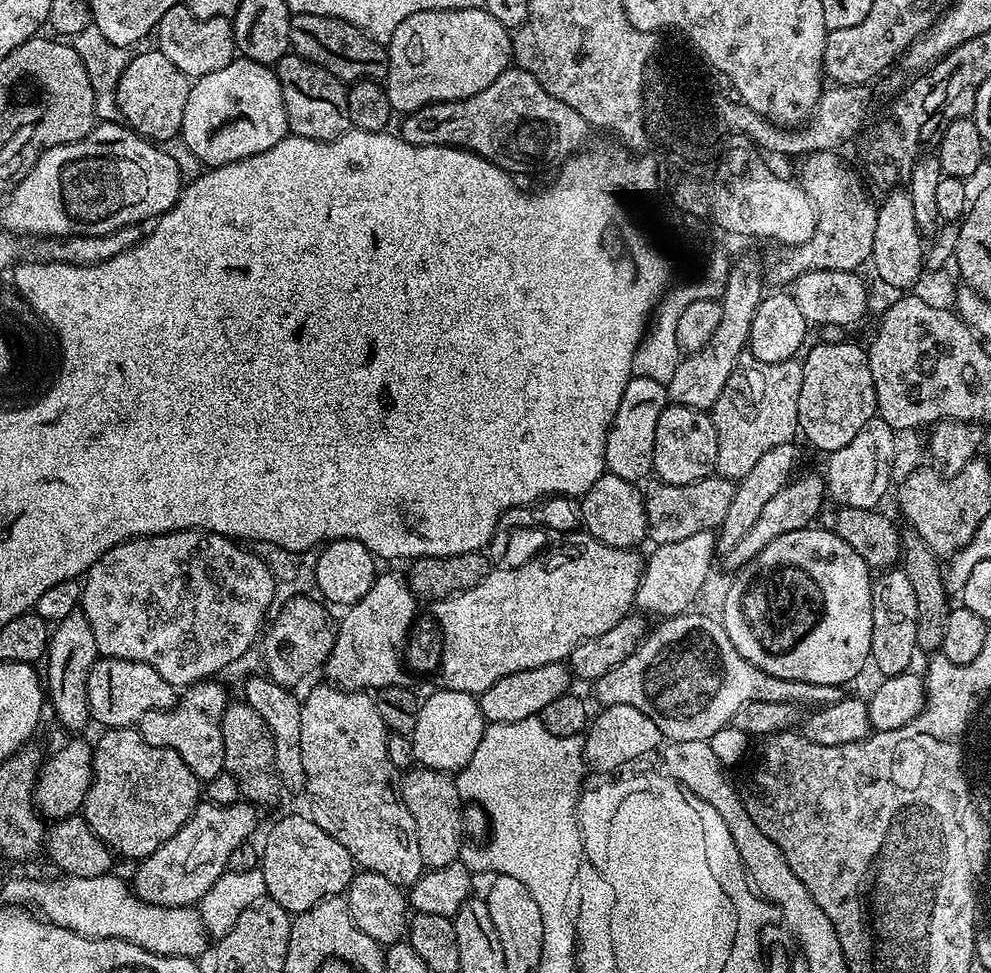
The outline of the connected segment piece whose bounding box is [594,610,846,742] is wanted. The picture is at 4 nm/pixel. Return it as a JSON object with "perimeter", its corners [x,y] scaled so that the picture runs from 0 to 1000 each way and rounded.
{"perimeter":[[[695,627],[685,633],[676,633],[665,638],[666,641],[657,646],[654,653],[643,662],[640,672],[632,676],[632,680],[624,680],[620,689],[607,693],[599,701],[601,715],[605,724],[616,726],[640,726],[648,734],[652,734],[664,746],[669,760],[674,763],[715,762],[717,756],[738,745],[741,734],[753,726],[753,721],[808,721],[816,719],[819,726],[841,724],[852,718],[854,711],[847,703],[818,703],[808,699],[781,697],[781,693],[773,693],[773,689],[765,689],[745,668],[741,668],[741,660],[737,660],[737,652],[733,652],[730,640],[718,633],[709,633],[703,627]]]}

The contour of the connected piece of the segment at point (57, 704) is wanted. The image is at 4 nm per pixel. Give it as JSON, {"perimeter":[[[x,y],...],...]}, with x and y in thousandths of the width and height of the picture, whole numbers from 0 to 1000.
{"perimeter":[[[83,627],[67,631],[67,635],[55,638],[48,655],[46,683],[46,711],[50,716],[50,728],[57,731],[57,740],[65,748],[77,754],[80,748],[91,744],[89,731],[89,698],[91,689],[99,671],[95,660],[95,647],[91,647],[91,639]]]}

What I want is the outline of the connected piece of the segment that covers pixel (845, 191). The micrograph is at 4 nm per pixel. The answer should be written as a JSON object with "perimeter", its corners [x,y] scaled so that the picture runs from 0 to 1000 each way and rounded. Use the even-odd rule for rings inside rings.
{"perimeter":[[[840,154],[818,156],[808,165],[805,188],[822,210],[822,236],[813,249],[792,254],[782,265],[779,284],[785,290],[797,292],[809,281],[831,276],[865,279],[880,264],[885,207],[875,201],[865,179],[844,159]]]}

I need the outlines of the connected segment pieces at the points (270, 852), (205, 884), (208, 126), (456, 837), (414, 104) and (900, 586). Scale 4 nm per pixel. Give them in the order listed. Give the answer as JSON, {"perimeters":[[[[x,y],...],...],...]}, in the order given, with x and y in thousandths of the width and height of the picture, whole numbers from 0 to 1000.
{"perimeters":[[[[311,837],[287,839],[271,853],[270,860],[266,863],[266,872],[264,867],[260,891],[268,902],[269,924],[281,927],[281,931],[288,933],[292,939],[313,935],[330,921],[347,921],[357,899],[357,885],[349,869],[345,869],[341,861],[333,861],[333,857],[329,857],[325,849],[318,847]]],[[[209,824],[203,825],[194,840],[169,863],[155,878],[140,885],[137,896],[135,916],[142,925],[159,931],[201,930],[208,915],[220,906],[220,902],[228,895],[232,878],[241,867],[247,866],[250,859],[258,851],[259,831],[249,824],[239,824],[228,828],[220,828]]],[[[239,60],[224,72],[201,79],[188,101],[181,143],[210,173],[264,158],[292,139],[285,88],[271,67]]],[[[417,787],[407,794],[408,803],[403,803],[402,817],[407,822],[410,832],[414,832],[414,841],[418,841],[418,849],[422,857],[422,878],[426,878],[429,893],[454,890],[454,886],[465,883],[466,866],[469,862],[466,844],[466,823],[460,811],[459,801],[451,793],[443,793],[437,789]]],[[[487,8],[426,10],[392,38],[390,94],[397,116],[411,117],[438,105],[469,103],[488,92],[518,65],[517,37]]],[[[892,586],[880,597],[880,672],[879,681],[889,696],[905,695],[921,686],[920,677],[926,674],[924,657],[926,656],[926,618],[922,616],[922,602],[911,586]]]]}

